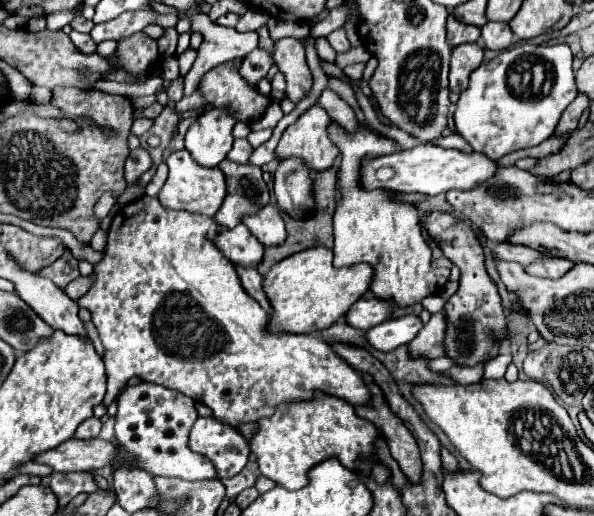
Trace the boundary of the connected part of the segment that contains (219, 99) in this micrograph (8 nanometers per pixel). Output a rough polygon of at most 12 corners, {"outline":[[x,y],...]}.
{"outline":[[241,60],[209,70],[199,92],[241,122],[255,122],[269,98],[239,74]]}

